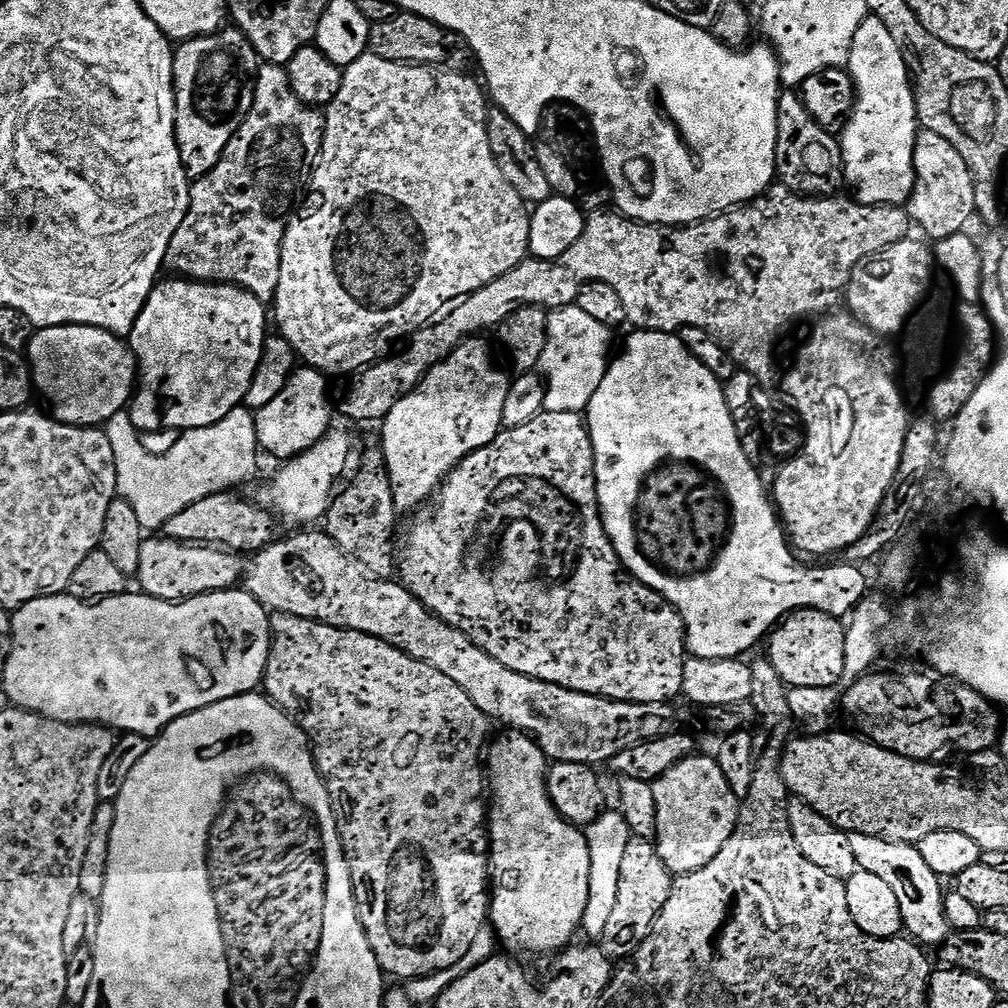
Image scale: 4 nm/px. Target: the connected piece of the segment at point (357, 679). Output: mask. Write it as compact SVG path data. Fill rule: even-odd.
M281 612L275 613L271 617L271 622L272 649L266 662L262 688L268 699L293 717L308 735L308 742L312 745L312 756L316 760L316 769L324 780L336 815L344 857L348 859L358 918L362 922L362 930L370 942L370 950L381 972L389 977L397 976L400 979L397 981L407 982L429 976L438 970L446 970L446 966L454 966L454 962L460 961L466 955L466 950L474 943L478 930L485 928L490 920L490 853L484 761L486 745L490 740L488 716L482 714L482 710L478 710L478 706L470 702L470 694L466 694L466 690L462 690L458 682L446 678L442 670L434 670L434 666L426 666L426 662L418 662L418 658L410 658L410 654L370 634L326 626L310 618L298 618L294 614Z

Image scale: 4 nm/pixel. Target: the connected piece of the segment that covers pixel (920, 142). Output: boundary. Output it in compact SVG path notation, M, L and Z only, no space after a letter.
M925 132L916 133L914 146L914 170L916 185L906 205L912 223L925 232L925 237L932 236L933 241L945 240L954 234L964 232L976 210L976 179L966 166L962 154L942 138L942 134Z

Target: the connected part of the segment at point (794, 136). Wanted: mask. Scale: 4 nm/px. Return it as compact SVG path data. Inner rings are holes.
M792 90L780 93L776 174L783 187L805 196L831 196L846 184L839 139L812 117L803 99Z

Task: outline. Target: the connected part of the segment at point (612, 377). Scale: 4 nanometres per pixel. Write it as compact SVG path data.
M636 330L624 344L620 357L613 359L608 372L602 378L602 386L590 398L586 409L586 419L596 458L596 489L600 503L600 517L606 534L618 554L618 558L635 580L641 580L650 590L662 594L680 611L684 619L684 630L688 641L688 652L707 660L734 660L743 657L756 643L763 641L772 629L788 615L800 608L822 610L831 616L847 617L855 610L869 591L865 569L855 564L839 562L829 568L811 568L808 564L796 564L793 549L782 527L782 521L770 499L769 489L764 488L764 480L756 473L757 465L748 457L740 441L734 418L730 418L730 406L726 406L724 384L717 376L710 374L694 354L681 342L679 335L670 332L645 332Z

